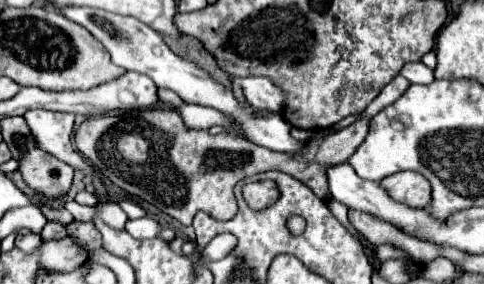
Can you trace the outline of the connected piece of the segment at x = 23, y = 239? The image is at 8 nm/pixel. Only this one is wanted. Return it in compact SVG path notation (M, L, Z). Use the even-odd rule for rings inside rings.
M16 234L16 246L20 250L36 250L42 244L42 238L38 234Z

